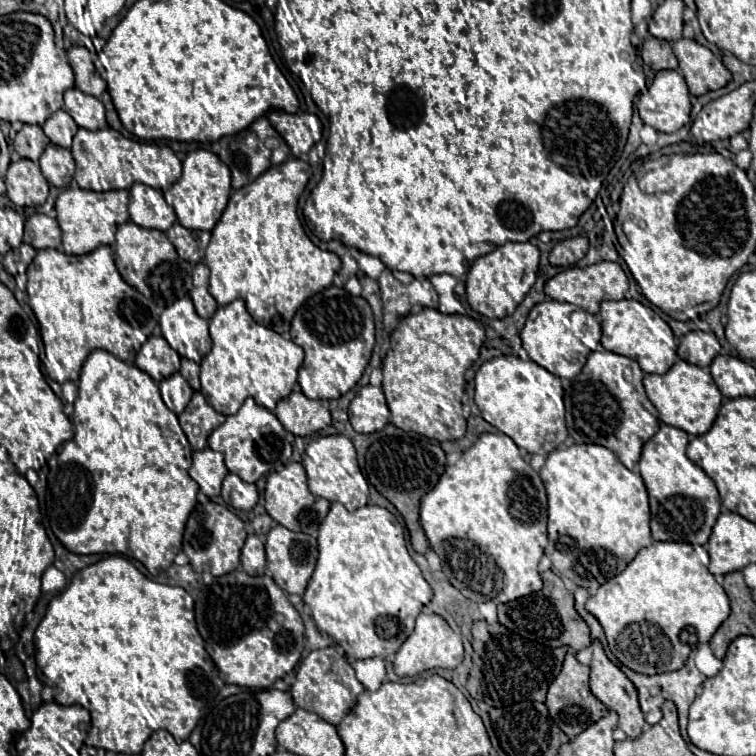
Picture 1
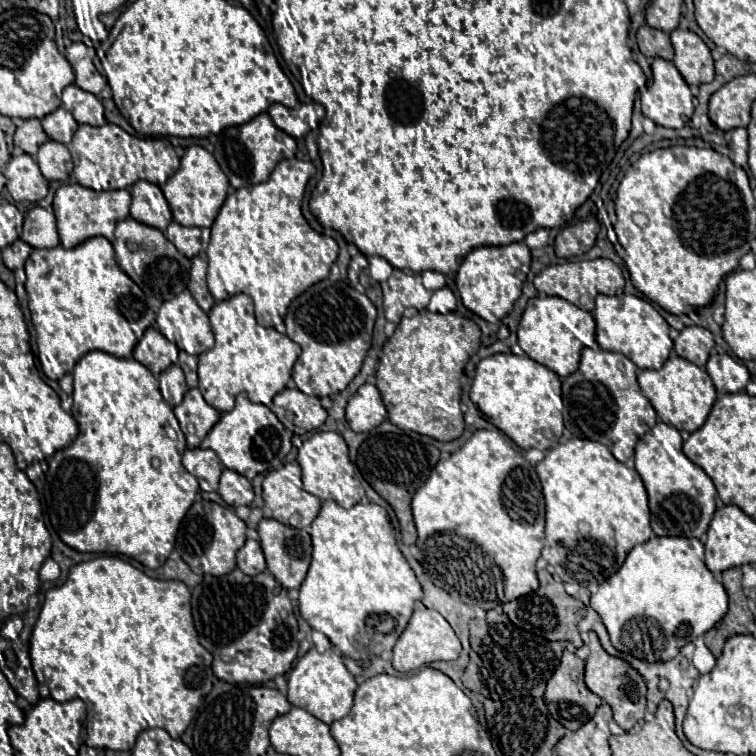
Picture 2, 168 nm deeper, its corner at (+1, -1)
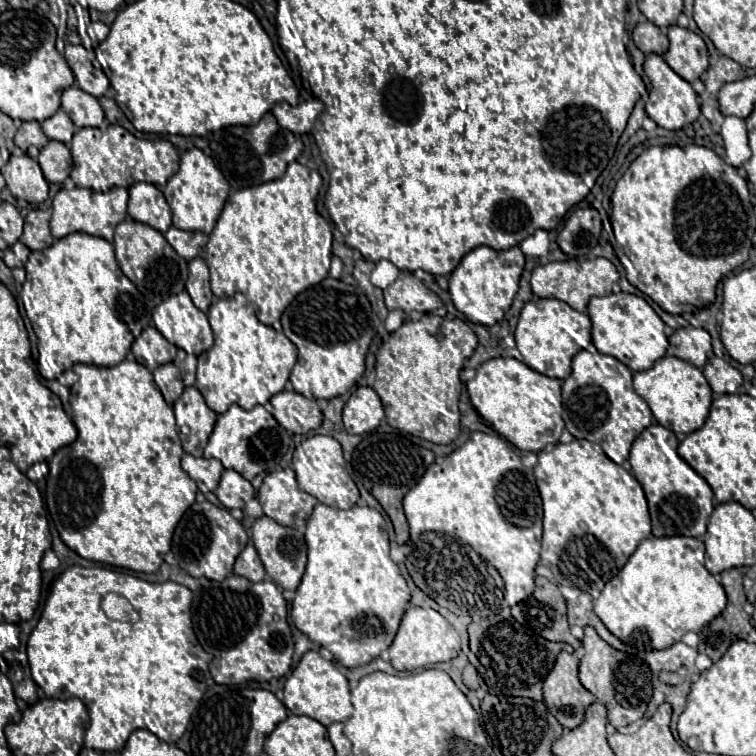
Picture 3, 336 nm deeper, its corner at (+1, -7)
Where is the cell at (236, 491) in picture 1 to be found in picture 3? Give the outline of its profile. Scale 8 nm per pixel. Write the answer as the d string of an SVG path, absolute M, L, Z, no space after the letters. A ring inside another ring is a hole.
M224 470L214 494L228 510L230 508L244 508L244 504L254 498L254 488L236 470Z

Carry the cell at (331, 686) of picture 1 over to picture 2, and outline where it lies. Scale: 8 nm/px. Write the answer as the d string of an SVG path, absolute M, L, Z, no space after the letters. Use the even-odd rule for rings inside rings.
M310 648L296 662L296 666L292 668L292 672L288 676L288 702L292 706L308 710L318 720L332 724L334 720L340 720L350 712L352 696L354 696L356 688L358 688L358 684L356 684L354 676L346 670L340 654L336 654L334 650L318 652L316 648Z

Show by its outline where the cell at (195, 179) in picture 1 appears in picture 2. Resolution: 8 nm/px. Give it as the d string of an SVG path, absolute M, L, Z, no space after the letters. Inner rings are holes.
M190 146L186 150L186 154L180 158L178 170L162 186L162 192L170 204L174 220L178 224L210 228L228 194L228 188L230 188L228 178L220 170L216 158L210 152L206 152L202 146Z

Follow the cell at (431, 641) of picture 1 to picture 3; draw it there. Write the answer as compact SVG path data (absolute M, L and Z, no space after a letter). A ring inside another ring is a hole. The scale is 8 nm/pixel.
M408 604L398 634L390 646L390 662L400 672L414 672L418 668L426 668L436 662L448 662L456 658L460 652L460 636L458 632L432 608L418 608Z

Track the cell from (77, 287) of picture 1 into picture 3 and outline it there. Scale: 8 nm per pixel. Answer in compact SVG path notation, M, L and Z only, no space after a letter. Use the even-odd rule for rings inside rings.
M74 232L50 248L32 252L26 262L22 302L38 336L38 372L46 380L60 378L74 364L116 366L132 342L150 326L144 296L120 270L114 248L98 236Z

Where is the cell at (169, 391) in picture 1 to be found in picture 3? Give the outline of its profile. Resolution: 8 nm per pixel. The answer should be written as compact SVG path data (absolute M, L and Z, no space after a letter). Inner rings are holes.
M164 364L154 370L154 382L158 384L164 400L172 406L184 392L180 370L174 364Z

